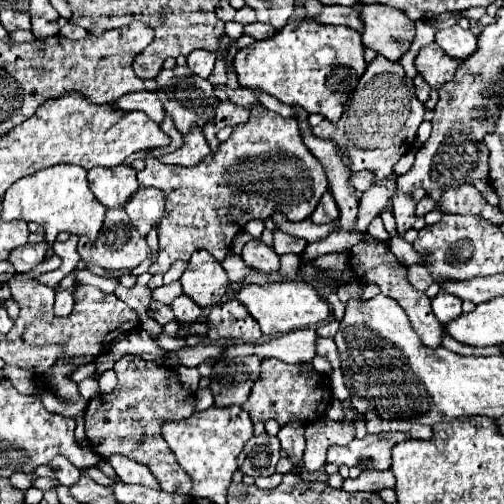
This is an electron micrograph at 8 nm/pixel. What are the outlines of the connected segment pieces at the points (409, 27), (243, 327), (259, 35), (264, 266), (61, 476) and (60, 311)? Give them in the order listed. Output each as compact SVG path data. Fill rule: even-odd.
M364 4L360 12L360 20L364 24L362 28L362 44L366 48L376 50L386 60L400 60L404 52L408 52L412 40L414 40L414 22L408 20L402 12L396 8L384 6L384 4Z
M238 300L224 302L220 306L214 306L206 316L206 338L210 342L218 340L244 340L244 342L256 342L260 340L260 328L258 322L238 304Z
M252 22L252 24L246 24L244 26L244 34L252 36L254 40L264 40L268 36L272 36L276 30L270 28L268 24L260 24L260 22Z
M250 240L248 244L244 244L242 260L246 262L246 266L262 272L276 272L280 268L280 256L262 240Z
M58 456L50 462L50 466L54 468L56 472L56 480L62 484L62 486L74 486L78 482L78 468L74 464L70 464L66 458Z
M58 290L58 292L56 292L56 304L54 304L54 312L56 312L56 316L58 316L58 318L66 318L66 316L70 316L72 306L74 306L72 292L70 292L70 290Z

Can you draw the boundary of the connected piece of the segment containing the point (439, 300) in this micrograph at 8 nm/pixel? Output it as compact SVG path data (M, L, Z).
M440 290L438 296L432 300L432 310L434 310L434 316L438 318L440 324L448 324L454 316L460 316L460 306L462 306L462 300Z

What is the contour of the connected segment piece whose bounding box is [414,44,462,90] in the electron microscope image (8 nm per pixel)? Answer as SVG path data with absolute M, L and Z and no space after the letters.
M430 44L422 48L414 60L416 70L424 76L424 80L434 88L442 88L448 80L454 80L454 72L458 70L458 64L462 60L454 60L452 56L446 56L438 44Z

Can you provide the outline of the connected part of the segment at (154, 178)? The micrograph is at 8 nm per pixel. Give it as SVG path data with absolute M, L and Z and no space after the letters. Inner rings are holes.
M264 104L252 106L250 120L246 124L238 124L232 136L220 144L218 152L210 152L198 166L172 166L162 164L156 158L148 158L144 162L146 168L138 172L138 184L160 188L168 196L166 214L158 224L160 254L158 260L148 268L150 274L164 274L174 260L188 260L198 248L208 250L212 256L216 256L218 262L222 262L230 254L232 238L248 220L266 220L274 210L284 212L292 222L306 220L312 216L316 204L326 192L326 174L320 162L304 146L298 122L294 118L282 118L280 114L274 114L272 110L264 108Z

